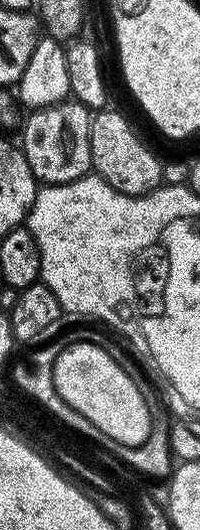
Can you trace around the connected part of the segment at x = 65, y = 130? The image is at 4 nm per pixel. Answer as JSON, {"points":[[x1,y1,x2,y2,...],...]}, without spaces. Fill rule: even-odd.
{"points":[[67,100,58,102,54,106,44,106,35,109,33,112,25,115,24,125,21,127,22,139,20,145,23,154,26,155,28,164,32,168,35,179,39,183,59,186,62,182,75,182,78,178,87,177,92,170,92,152,90,151,90,135,92,127,90,127,91,111,83,106,77,100]]}

